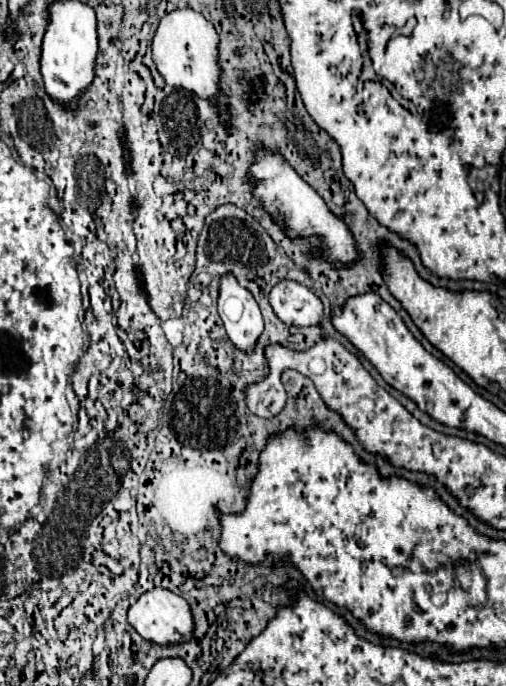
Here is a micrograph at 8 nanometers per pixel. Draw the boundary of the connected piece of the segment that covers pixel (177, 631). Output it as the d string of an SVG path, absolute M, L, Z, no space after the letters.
M153 588L145 592L131 608L129 608L129 624L137 630L139 636L145 640L157 644L157 646L171 646L171 644L183 644L191 640L195 622L189 604L179 596L173 594L171 590L165 588Z

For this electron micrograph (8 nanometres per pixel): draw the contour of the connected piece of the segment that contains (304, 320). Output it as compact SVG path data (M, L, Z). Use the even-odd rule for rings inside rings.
M291 280L279 282L269 294L271 306L281 322L295 326L321 326L323 304L307 286Z

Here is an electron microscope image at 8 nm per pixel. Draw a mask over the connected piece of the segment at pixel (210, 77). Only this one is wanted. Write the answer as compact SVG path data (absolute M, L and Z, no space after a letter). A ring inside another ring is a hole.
M185 8L169 12L153 38L153 60L157 64L159 74L165 78L169 86L185 88L195 96L213 104L221 124L231 128L231 108L221 102L221 66L219 66L219 36L215 26L199 12Z

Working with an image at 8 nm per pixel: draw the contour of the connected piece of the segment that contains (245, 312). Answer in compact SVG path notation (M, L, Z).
M227 274L219 286L219 316L229 340L243 354L251 354L263 332L263 318L255 298Z

